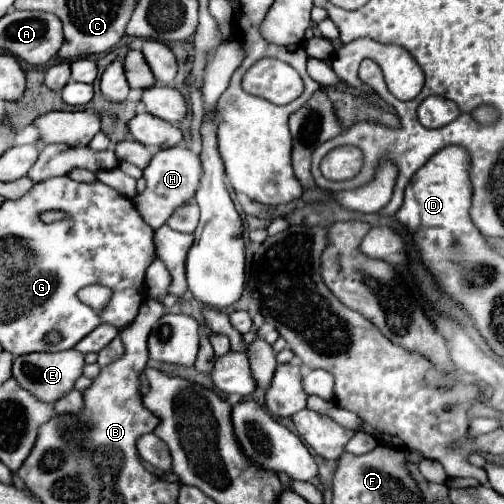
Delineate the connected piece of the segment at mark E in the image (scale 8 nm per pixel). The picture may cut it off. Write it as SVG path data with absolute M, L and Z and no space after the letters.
M74 348L62 352L34 352L18 356L14 360L12 376L18 380L22 388L34 392L34 396L38 396L40 400L48 400L52 404L54 400L64 396L70 388L74 388L76 378L82 374L82 366L84 366L84 354Z

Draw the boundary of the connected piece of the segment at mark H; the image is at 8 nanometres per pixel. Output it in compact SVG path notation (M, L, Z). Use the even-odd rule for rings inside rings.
M174 146L174 148L164 148L158 150L152 158L152 162L148 164L148 168L144 170L144 178L146 178L146 190L138 196L134 196L134 204L138 208L138 212L142 214L144 222L150 224L154 230L164 226L166 220L184 204L188 204L200 184L200 176L202 176L202 164L200 164L200 156L194 154L188 148L182 146Z

